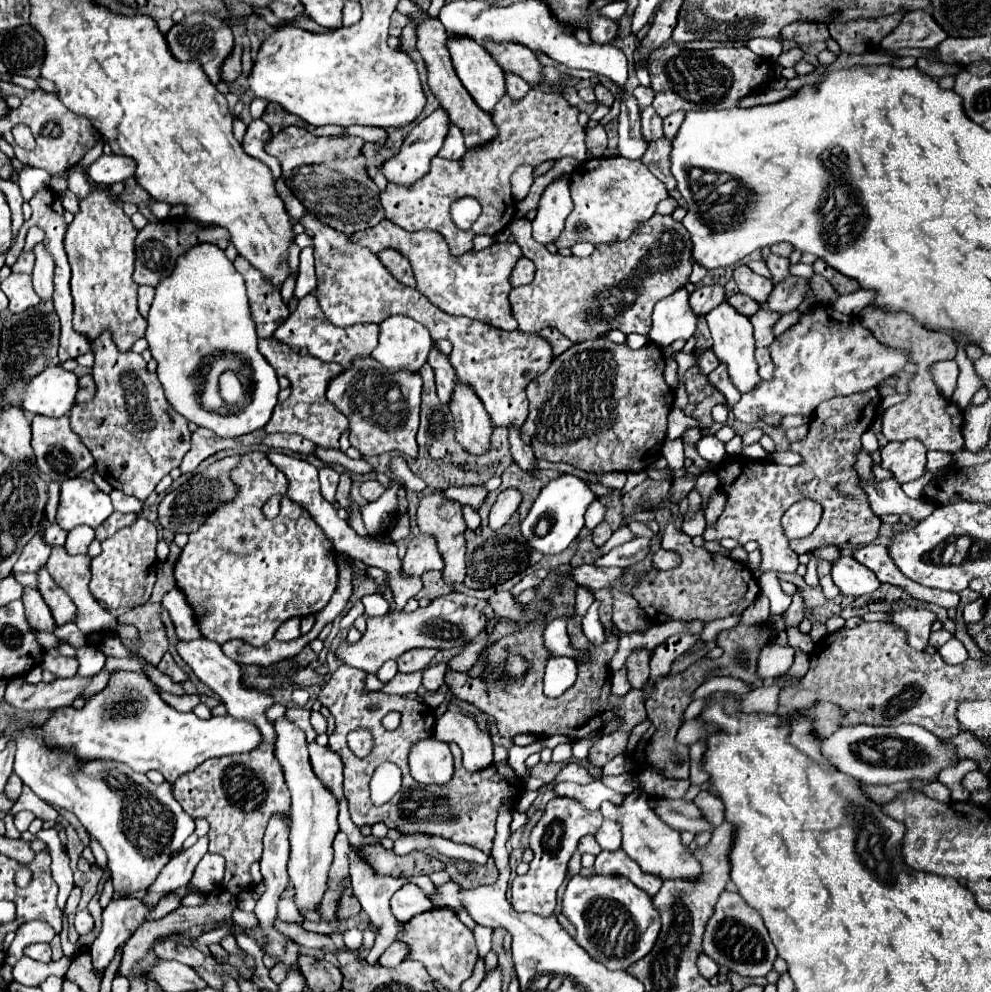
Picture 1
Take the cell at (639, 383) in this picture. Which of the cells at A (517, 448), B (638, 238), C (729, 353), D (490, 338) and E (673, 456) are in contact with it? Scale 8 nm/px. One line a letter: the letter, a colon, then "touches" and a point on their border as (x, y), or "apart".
A: touches (527, 443)
B: touches (588, 340)
C: apart
D: touches (526, 388)
E: touches (661, 447)

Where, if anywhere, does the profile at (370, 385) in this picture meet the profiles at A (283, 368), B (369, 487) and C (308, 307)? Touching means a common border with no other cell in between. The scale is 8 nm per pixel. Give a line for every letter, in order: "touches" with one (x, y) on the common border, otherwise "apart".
A: touches (334, 404)
B: apart
C: touches (355, 359)

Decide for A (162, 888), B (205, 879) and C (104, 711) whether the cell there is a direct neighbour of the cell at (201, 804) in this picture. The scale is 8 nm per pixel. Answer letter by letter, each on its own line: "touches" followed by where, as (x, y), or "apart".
A: touches (207, 843)
B: touches (224, 866)
C: touches (215, 757)

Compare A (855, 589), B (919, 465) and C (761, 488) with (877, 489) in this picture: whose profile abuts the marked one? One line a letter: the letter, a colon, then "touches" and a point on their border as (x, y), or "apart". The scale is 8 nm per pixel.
A: apart
B: touches (897, 481)
C: touches (868, 500)

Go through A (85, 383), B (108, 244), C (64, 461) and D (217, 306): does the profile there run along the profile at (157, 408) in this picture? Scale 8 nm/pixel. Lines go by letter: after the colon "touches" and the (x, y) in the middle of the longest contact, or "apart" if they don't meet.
A: touches (95, 391)
B: touches (112, 339)
C: touches (80, 439)
D: touches (168, 400)

